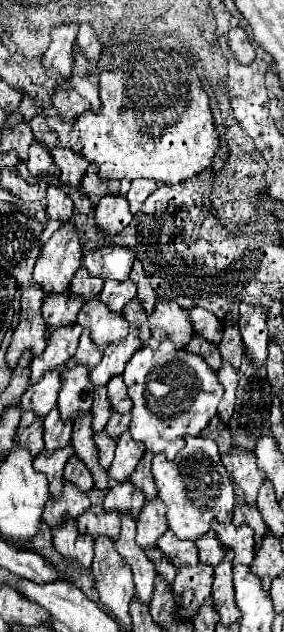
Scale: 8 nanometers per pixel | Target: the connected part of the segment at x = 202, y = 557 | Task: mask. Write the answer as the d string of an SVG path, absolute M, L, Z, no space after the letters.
M209 531L205 537L201 537L201 541L195 541L195 545L199 549L199 561L203 565L217 567L223 561L225 549L221 549L221 543L217 541L217 537L215 537L213 531Z

